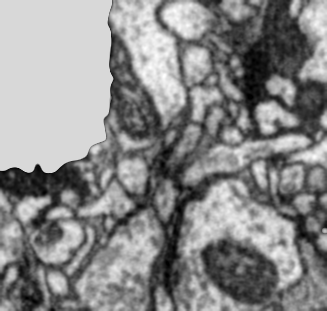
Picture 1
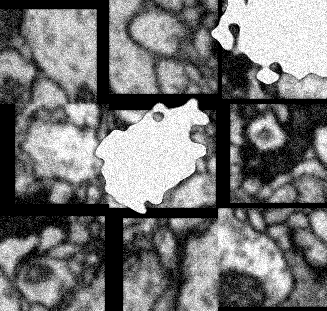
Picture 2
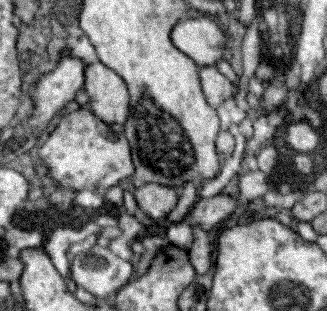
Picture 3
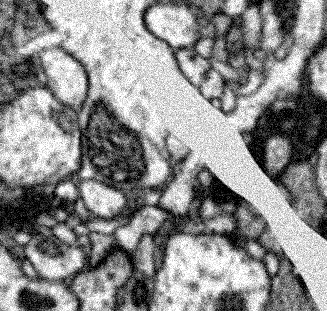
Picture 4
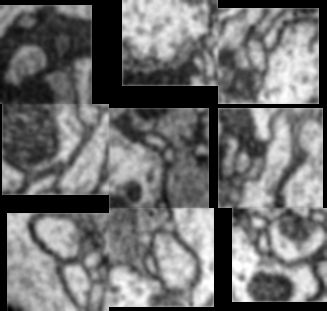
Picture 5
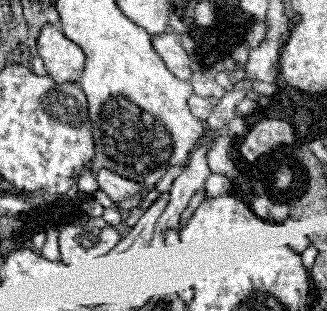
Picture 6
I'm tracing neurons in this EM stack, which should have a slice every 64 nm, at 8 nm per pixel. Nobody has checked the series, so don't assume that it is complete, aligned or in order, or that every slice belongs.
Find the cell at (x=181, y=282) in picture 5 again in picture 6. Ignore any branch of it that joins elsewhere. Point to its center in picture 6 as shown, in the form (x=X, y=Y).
(x=65, y=61)

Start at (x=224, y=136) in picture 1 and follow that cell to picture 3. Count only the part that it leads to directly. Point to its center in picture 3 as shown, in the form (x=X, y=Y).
(x=268, y=157)

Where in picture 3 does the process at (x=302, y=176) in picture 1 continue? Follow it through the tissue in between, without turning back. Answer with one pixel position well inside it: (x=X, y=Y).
(x=308, y=209)

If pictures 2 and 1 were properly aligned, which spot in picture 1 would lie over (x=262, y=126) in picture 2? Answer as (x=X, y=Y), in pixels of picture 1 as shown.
(x=270, y=111)

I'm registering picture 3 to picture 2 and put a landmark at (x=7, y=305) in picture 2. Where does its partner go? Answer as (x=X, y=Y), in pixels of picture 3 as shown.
(x=58, y=295)

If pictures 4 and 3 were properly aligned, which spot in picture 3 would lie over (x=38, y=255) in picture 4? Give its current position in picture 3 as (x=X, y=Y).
(x=88, y=270)

